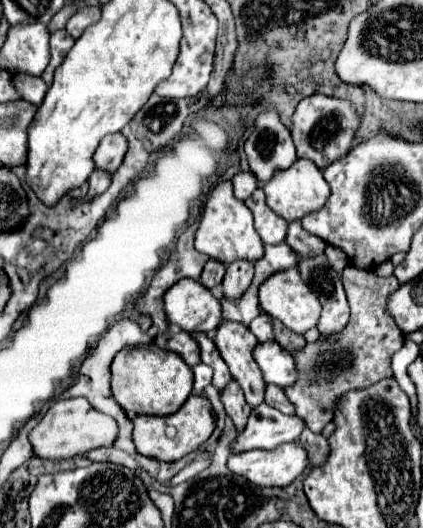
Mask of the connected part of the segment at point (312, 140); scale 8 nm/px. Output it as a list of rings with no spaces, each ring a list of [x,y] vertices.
[[[310,95],[304,97],[294,115],[292,115],[292,139],[298,151],[298,157],[314,161],[320,169],[334,163],[334,159],[344,157],[352,149],[354,133],[358,129],[360,115],[348,101],[340,101],[326,95]]]

